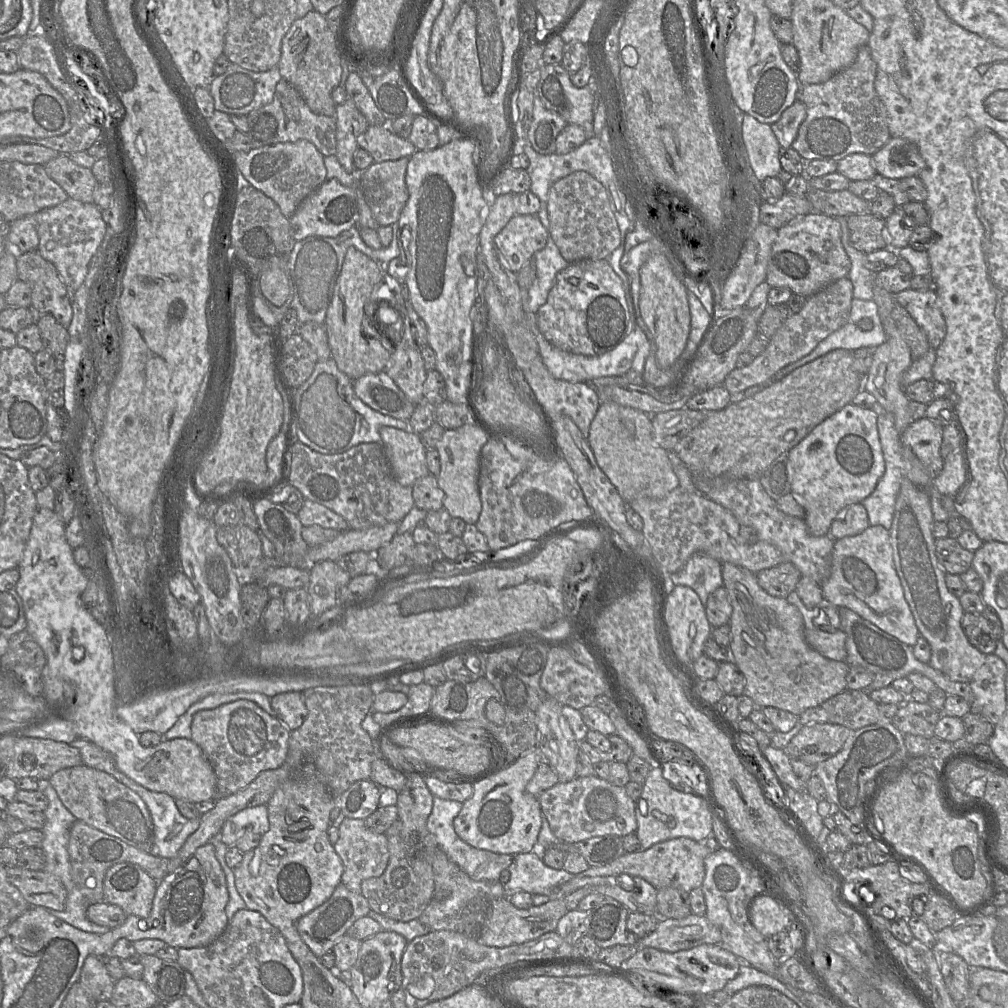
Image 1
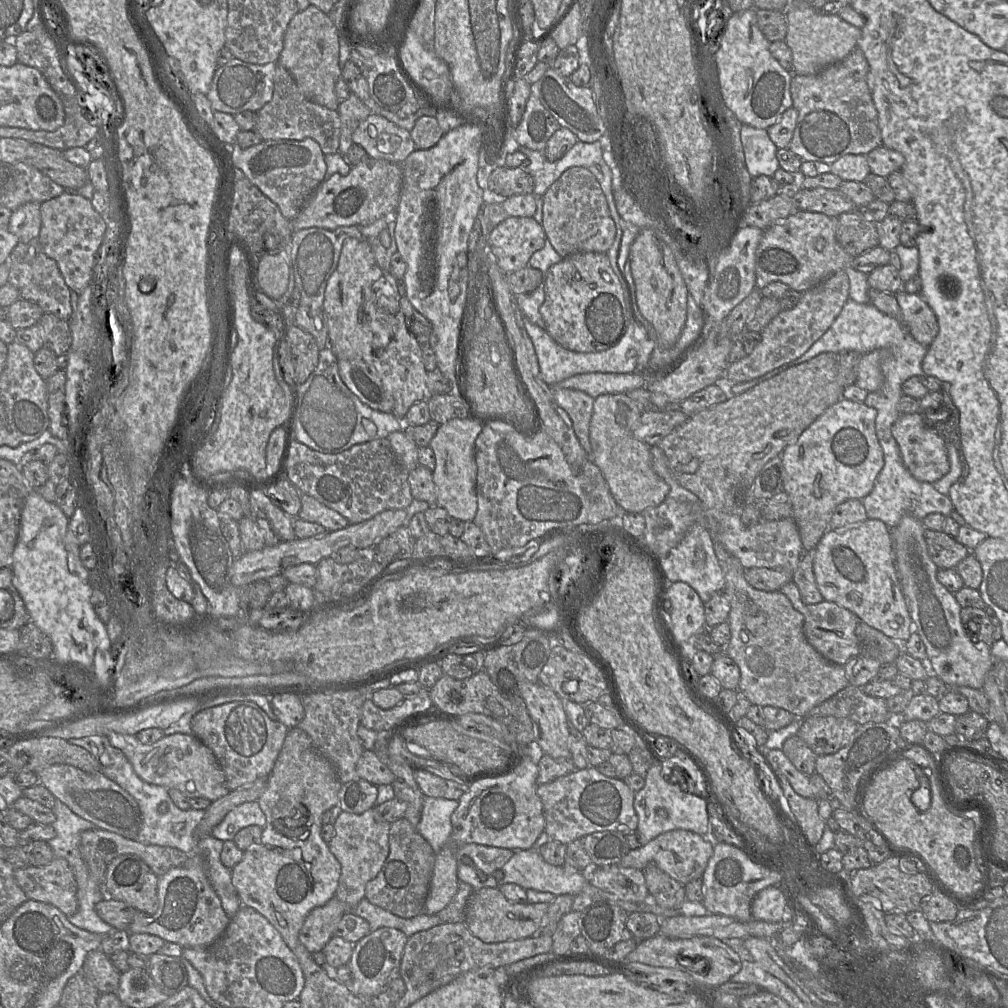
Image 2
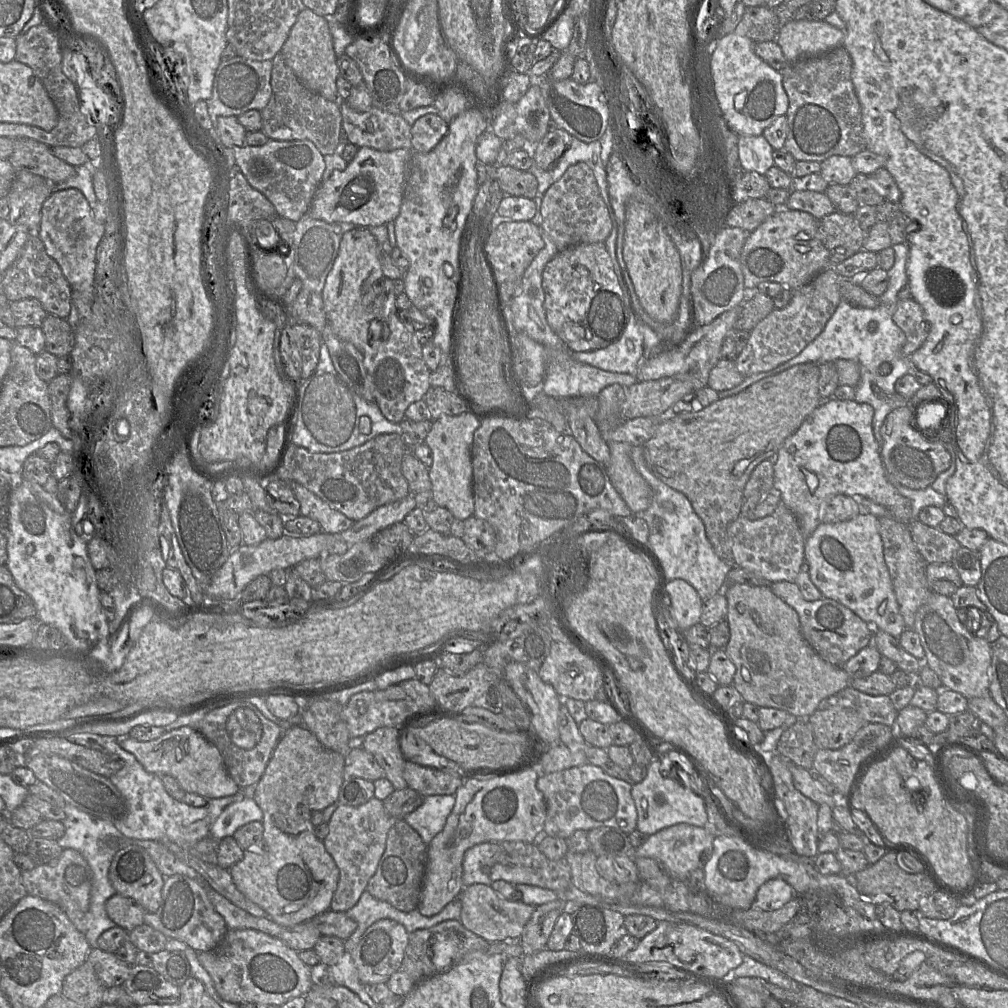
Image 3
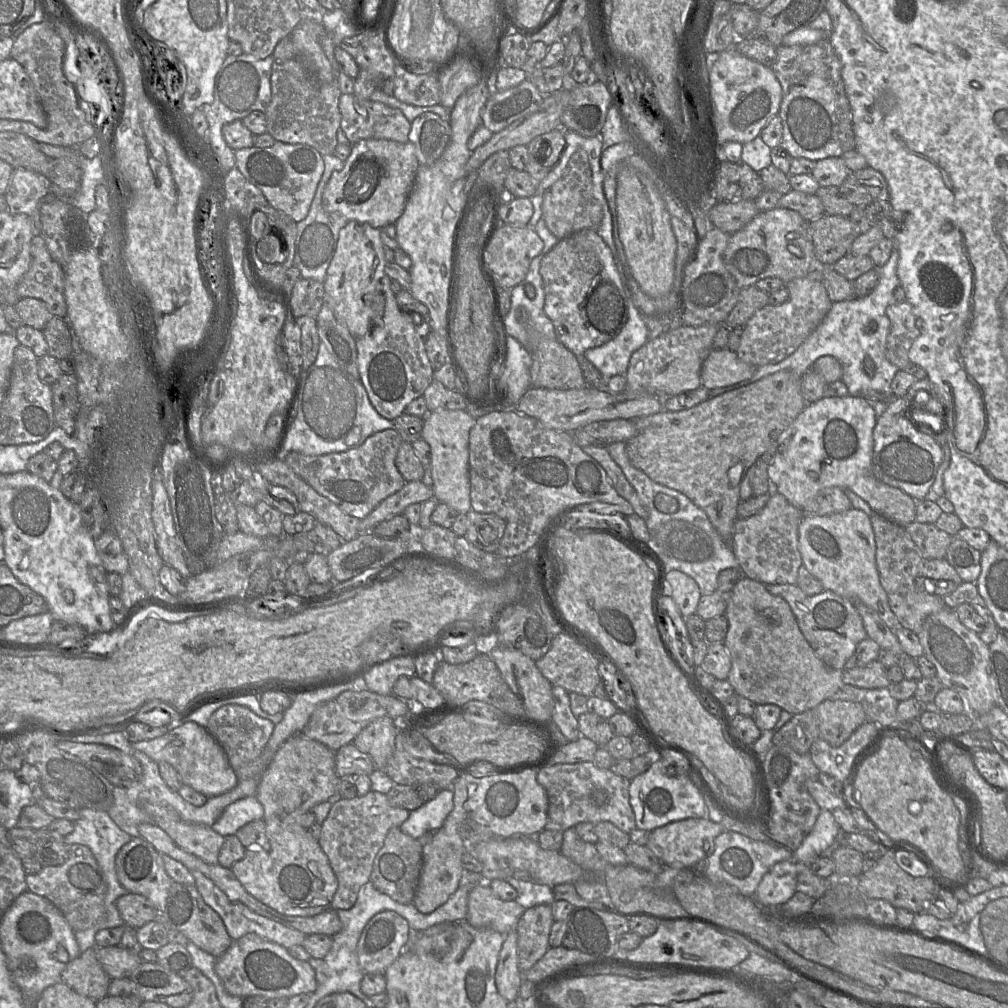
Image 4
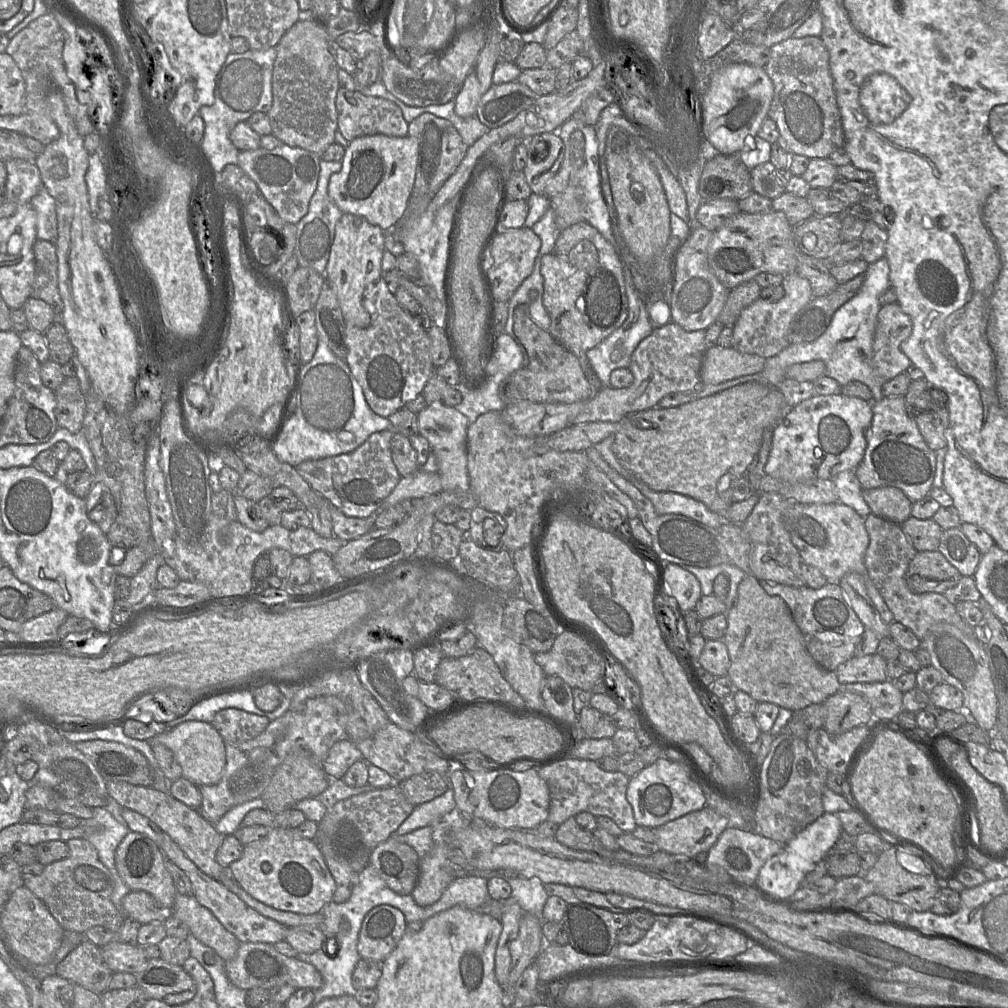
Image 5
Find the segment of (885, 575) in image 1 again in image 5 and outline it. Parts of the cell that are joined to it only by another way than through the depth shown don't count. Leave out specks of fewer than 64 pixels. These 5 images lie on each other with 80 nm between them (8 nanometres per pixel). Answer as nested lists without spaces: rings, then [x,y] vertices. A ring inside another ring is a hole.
[[[792,502],[785,511],[785,526],[792,543],[797,548],[803,563],[818,568],[828,583],[839,584],[848,573],[856,573],[864,578],[867,593],[881,619],[890,625],[894,615],[868,577],[865,553],[869,545],[869,535],[865,528],[865,518],[853,508],[840,502],[831,504],[801,504]]]

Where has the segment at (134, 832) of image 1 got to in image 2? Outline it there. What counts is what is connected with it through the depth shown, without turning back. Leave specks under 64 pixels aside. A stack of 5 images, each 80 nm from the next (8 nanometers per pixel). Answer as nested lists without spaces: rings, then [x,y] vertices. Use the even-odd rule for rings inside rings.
[[[55,764],[36,773],[39,783],[79,817],[96,827],[136,840],[143,819],[135,798],[101,772],[88,773],[67,764]]]

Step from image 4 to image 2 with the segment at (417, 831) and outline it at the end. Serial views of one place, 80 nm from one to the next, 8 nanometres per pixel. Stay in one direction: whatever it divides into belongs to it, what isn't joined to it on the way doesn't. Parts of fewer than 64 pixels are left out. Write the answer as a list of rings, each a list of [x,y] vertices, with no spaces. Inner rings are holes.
[[[425,796],[417,831],[430,844],[435,855],[448,842],[451,831],[451,815],[458,807],[458,800]]]

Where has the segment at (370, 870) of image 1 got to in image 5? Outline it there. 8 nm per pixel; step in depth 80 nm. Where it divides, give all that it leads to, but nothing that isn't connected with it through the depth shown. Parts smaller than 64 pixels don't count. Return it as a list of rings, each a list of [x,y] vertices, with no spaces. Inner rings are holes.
[[[398,784],[386,788],[372,789],[339,801],[332,808],[327,808],[325,816],[318,823],[318,831],[314,841],[336,883],[336,891],[332,897],[333,902],[340,904],[348,901],[353,888],[359,881],[360,873],[355,871],[342,855],[342,847],[338,841],[338,832],[341,825],[351,825],[360,842],[369,851],[372,851],[399,828],[413,808],[414,806],[406,799]]]

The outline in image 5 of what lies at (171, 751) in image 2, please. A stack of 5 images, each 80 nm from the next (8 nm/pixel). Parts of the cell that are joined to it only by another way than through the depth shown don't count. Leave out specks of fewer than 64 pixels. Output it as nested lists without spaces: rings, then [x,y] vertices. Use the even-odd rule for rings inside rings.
[[[186,721],[174,728],[168,728],[148,742],[163,744],[170,749],[182,768],[182,776],[197,787],[215,785],[220,781],[226,764],[225,743],[212,724],[203,721]]]

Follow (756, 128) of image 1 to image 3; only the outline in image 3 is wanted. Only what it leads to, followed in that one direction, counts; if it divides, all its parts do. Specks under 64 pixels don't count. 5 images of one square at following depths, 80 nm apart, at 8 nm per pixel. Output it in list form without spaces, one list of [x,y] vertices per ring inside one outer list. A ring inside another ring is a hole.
[[[739,135],[738,149],[741,165],[746,171],[756,171],[764,175],[774,166],[774,149],[763,135]]]

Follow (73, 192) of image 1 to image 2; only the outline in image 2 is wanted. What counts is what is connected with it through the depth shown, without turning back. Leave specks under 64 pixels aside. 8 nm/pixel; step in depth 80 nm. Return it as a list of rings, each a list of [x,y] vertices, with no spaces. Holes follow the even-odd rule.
[[[33,143],[27,151],[27,157],[20,162],[37,168],[66,191],[77,191],[90,181],[87,168],[66,160],[62,151],[41,144]]]

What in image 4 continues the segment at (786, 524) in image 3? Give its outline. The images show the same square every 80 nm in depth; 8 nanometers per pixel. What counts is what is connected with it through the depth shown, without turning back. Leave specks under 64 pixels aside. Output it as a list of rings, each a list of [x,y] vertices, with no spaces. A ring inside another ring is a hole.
[[[777,492],[759,513],[737,518],[730,546],[744,576],[762,584],[797,584],[798,570],[803,565],[798,534],[803,515]]]

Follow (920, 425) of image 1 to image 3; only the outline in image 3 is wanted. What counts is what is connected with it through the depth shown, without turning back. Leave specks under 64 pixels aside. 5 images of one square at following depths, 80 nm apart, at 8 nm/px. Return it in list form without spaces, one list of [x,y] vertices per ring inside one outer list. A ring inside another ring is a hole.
[[[912,405],[893,409],[881,427],[880,455],[888,479],[910,489],[930,486],[940,473],[950,467],[951,455],[931,433],[921,431],[914,421]]]

